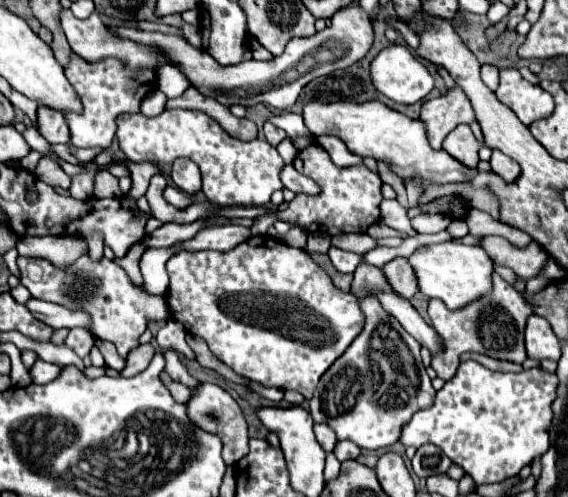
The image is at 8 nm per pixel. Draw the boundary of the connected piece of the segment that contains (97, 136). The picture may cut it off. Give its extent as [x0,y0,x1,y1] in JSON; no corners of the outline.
[64,54,156,150]

